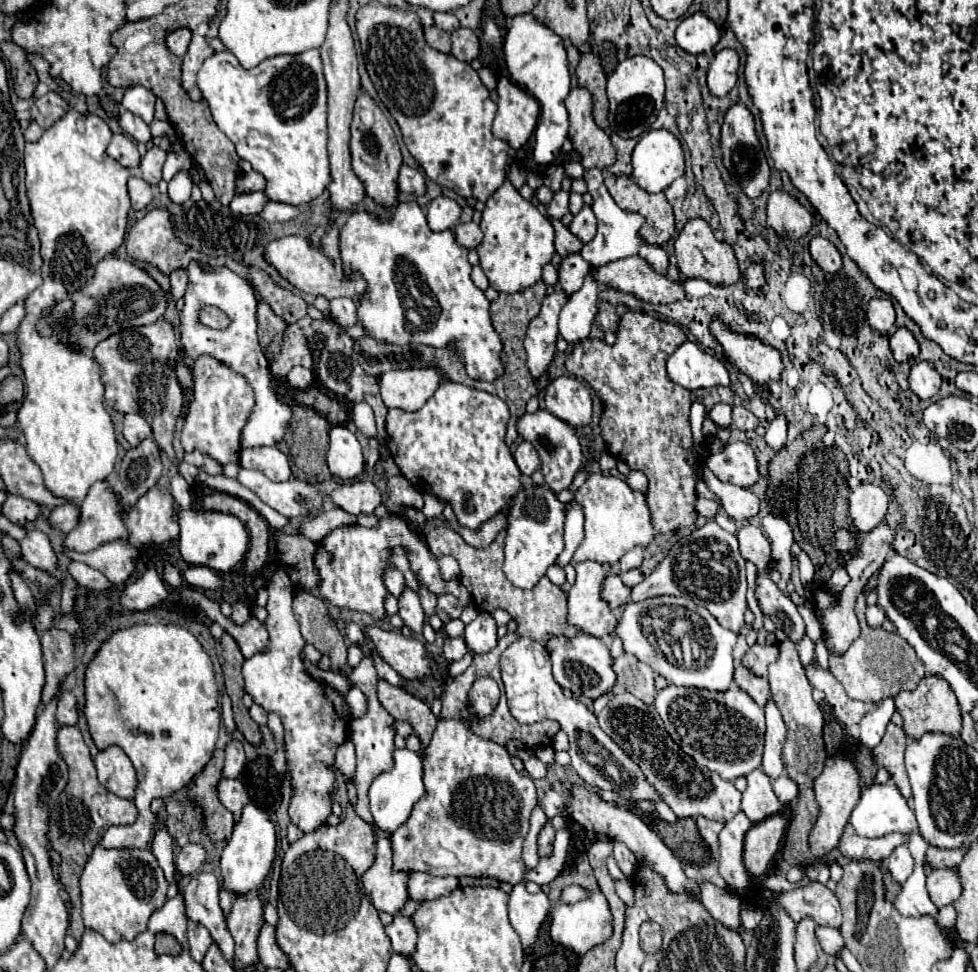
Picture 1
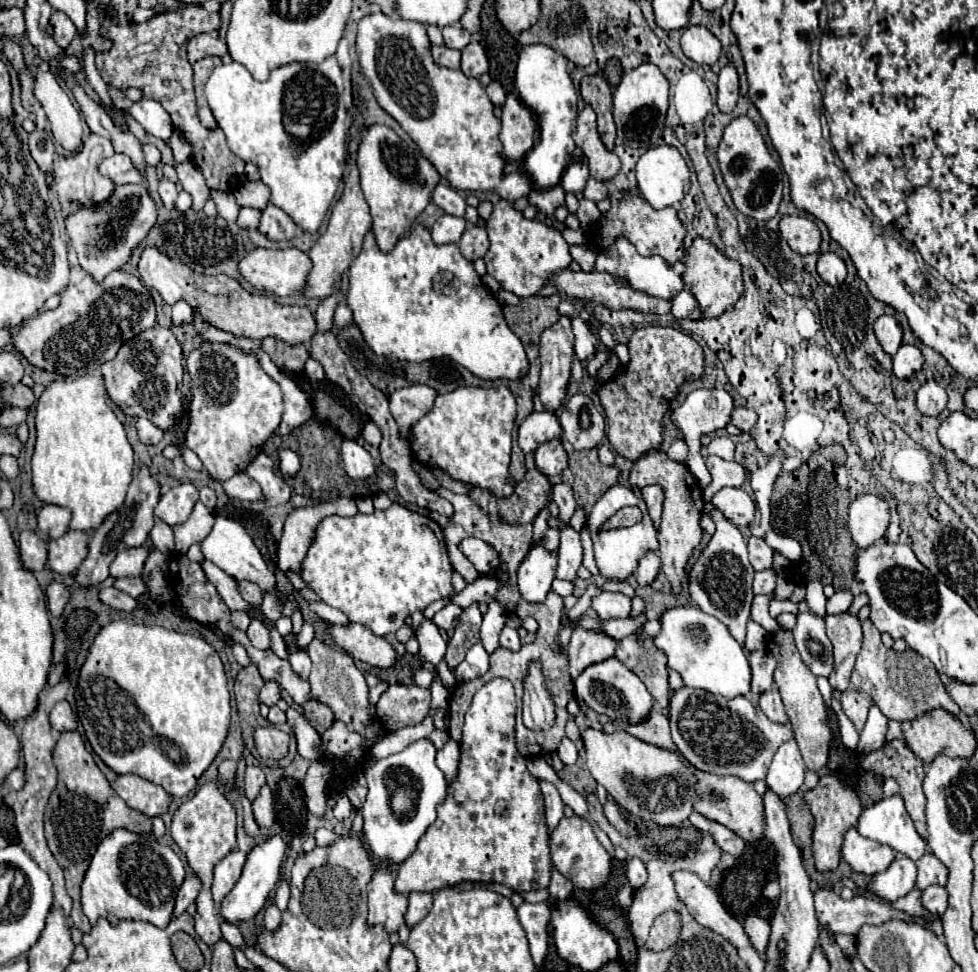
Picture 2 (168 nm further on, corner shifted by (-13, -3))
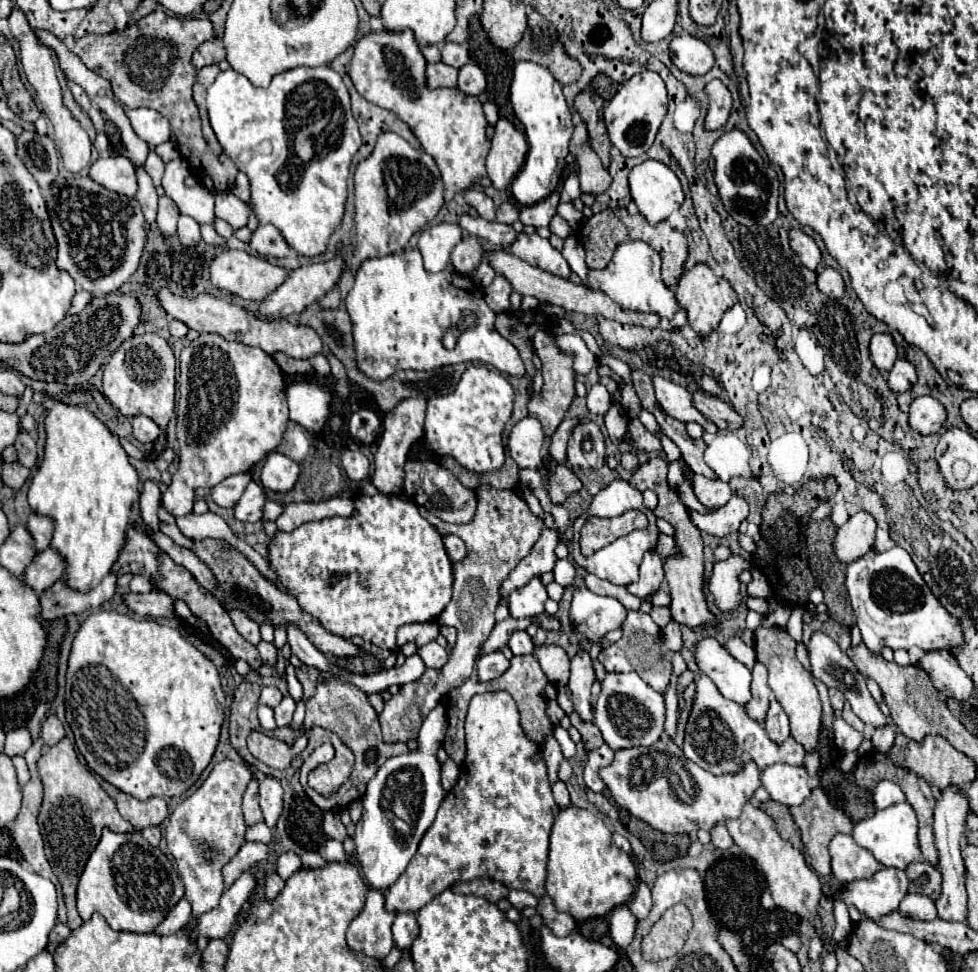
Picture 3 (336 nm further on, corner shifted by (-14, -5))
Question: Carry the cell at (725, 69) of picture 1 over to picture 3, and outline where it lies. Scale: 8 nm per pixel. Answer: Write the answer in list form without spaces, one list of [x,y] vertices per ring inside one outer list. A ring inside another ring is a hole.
[[[713,79],[711,83],[707,83],[705,91],[709,95],[709,111],[705,117],[705,127],[711,131],[721,129],[731,113],[731,105],[733,105],[731,91],[721,79]]]

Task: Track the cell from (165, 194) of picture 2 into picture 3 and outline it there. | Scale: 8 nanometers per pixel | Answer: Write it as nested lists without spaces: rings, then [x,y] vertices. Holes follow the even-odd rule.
[[[167,195],[159,197],[157,225],[163,235],[173,235],[177,231],[177,217],[179,217],[179,207],[175,205],[175,201],[169,199]]]

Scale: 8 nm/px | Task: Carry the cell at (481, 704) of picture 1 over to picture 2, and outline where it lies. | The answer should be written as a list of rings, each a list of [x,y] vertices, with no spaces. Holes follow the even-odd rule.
[[[494,679],[476,691],[462,731],[458,777],[448,785],[448,797],[442,805],[438,805],[438,819],[434,825],[430,825],[426,837],[418,841],[418,849],[402,865],[398,865],[394,883],[396,893],[434,893],[442,887],[452,887],[462,881],[502,883],[516,893],[546,889],[550,885],[552,861],[548,851],[550,837],[544,819],[544,795],[538,779],[526,769],[526,759],[516,751],[514,715],[516,695],[510,681]]]

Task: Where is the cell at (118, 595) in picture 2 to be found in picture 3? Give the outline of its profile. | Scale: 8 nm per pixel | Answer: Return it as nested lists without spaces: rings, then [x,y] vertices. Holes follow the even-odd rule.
[[[151,591],[145,595],[135,595],[135,593],[125,593],[123,603],[137,615],[141,617],[175,617],[173,613],[173,601],[171,597]]]

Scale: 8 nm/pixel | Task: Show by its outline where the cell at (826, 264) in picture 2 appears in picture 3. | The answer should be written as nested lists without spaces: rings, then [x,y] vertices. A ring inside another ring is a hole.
[[[825,267],[819,275],[817,275],[817,287],[821,293],[829,295],[829,297],[835,297],[839,299],[845,291],[845,285],[843,285],[843,277],[837,269],[833,267]]]

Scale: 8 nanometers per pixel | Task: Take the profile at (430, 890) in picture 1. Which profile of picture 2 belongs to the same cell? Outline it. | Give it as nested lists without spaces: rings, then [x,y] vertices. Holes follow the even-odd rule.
[[[410,893],[408,895],[408,909],[404,913],[404,923],[410,929],[426,917],[426,913],[430,911],[430,901],[432,901],[430,893]]]

